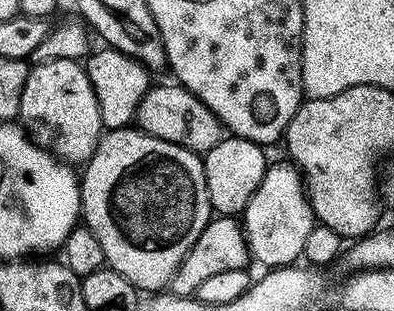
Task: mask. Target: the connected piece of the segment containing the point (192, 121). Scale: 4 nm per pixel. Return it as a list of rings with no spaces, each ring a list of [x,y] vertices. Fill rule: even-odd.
[[[179,85],[171,86],[149,86],[136,110],[135,126],[150,137],[170,141],[170,145],[178,145],[203,157],[207,151],[214,149],[214,145],[218,145],[218,141],[225,139],[224,126],[220,124],[220,118],[201,99],[194,97],[194,93]]]

